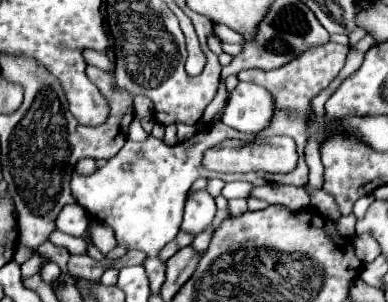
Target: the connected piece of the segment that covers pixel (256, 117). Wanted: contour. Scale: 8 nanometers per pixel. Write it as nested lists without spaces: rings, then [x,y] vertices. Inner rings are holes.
[[[239,82],[239,86],[229,94],[229,104],[221,118],[223,124],[247,132],[259,134],[265,130],[273,118],[273,96],[259,84]]]

